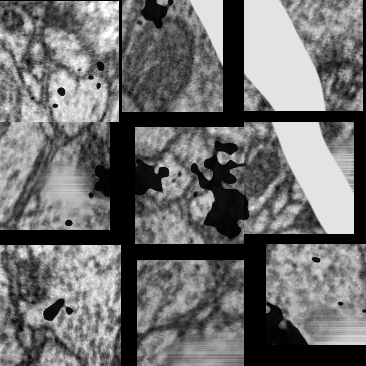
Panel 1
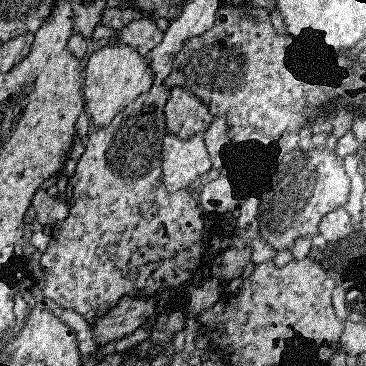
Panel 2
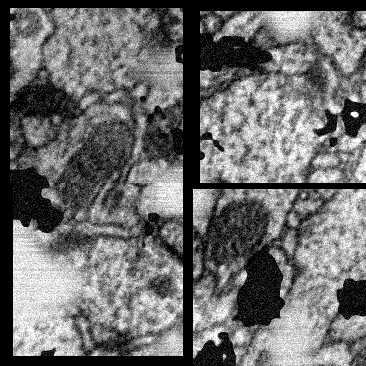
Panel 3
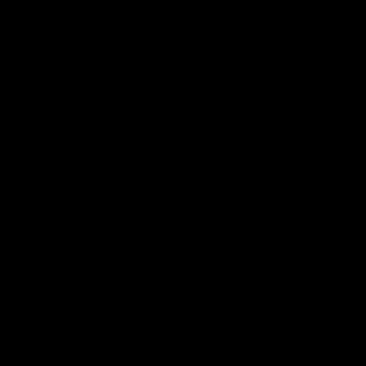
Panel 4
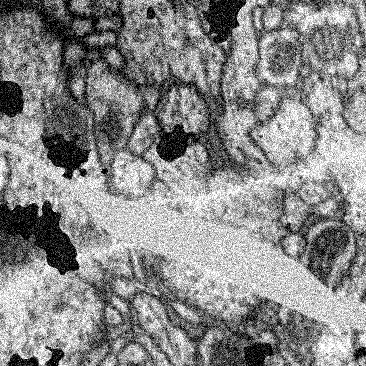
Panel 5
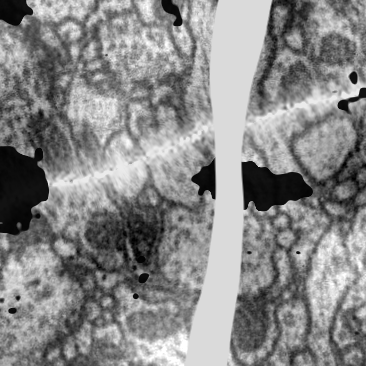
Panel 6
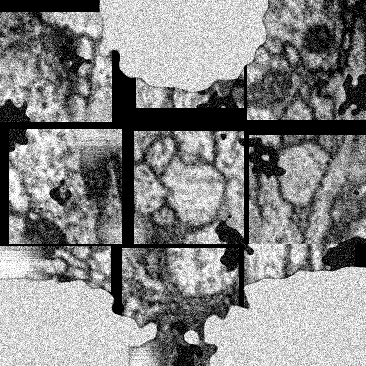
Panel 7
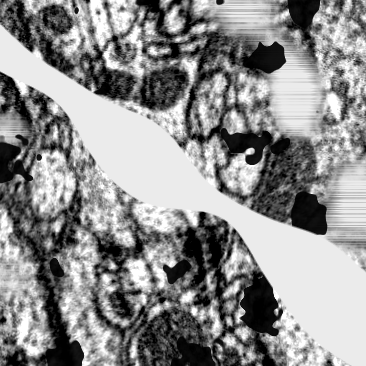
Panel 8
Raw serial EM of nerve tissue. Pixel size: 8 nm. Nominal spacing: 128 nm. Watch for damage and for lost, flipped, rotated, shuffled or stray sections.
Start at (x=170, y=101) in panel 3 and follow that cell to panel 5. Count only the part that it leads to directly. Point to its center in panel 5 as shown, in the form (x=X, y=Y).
(x=180, y=347)

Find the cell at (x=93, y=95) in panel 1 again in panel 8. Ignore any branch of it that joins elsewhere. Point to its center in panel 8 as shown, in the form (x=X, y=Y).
(x=50, y=184)

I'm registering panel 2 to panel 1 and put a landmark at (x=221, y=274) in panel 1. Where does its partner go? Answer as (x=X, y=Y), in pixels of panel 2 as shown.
(x=213, y=253)

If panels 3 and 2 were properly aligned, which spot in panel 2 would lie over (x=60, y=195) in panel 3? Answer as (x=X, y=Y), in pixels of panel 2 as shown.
(x=314, y=150)

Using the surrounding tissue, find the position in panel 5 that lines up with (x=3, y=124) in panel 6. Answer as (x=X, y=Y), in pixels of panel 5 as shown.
(x=21, y=122)

